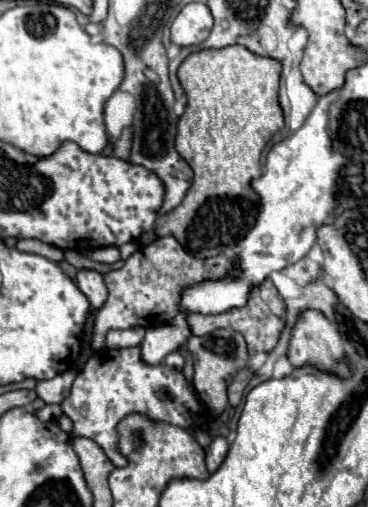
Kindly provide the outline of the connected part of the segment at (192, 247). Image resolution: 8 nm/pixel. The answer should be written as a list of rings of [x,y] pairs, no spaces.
[[[229,45],[229,47],[221,47],[221,49],[201,49],[201,51],[195,51],[191,53],[179,67],[177,75],[179,75],[179,81],[181,81],[181,87],[185,89],[187,93],[187,107],[185,107],[185,113],[181,115],[179,119],[179,125],[177,125],[177,139],[175,139],[175,147],[179,151],[179,155],[191,165],[191,169],[195,171],[195,177],[193,177],[193,185],[187,193],[187,197],[183,199],[183,203],[173,209],[171,213],[165,213],[165,215],[159,215],[159,233],[157,233],[157,221],[155,221],[155,235],[163,237],[163,235],[173,235],[179,239],[179,243],[183,245],[183,249],[187,253],[191,253],[193,257],[199,257],[199,259],[207,259],[207,257],[215,257],[215,255],[221,255],[221,253],[229,253],[249,231],[251,227],[255,225],[257,221],[257,215],[259,215],[259,209],[261,209],[261,197],[253,191],[251,187],[251,181],[257,179],[261,175],[261,151],[263,147],[267,145],[267,141],[271,139],[273,133],[277,133],[281,127],[283,127],[283,109],[281,109],[281,103],[279,103],[279,73],[281,73],[281,61],[277,59],[271,59],[271,57],[263,57],[263,55],[257,55],[253,51],[249,51],[247,47],[243,45]]]

